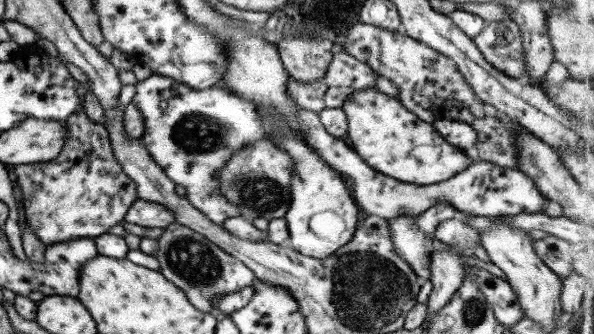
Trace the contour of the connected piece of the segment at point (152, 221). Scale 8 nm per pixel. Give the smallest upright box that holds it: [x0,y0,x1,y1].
[123,199,176,228]

